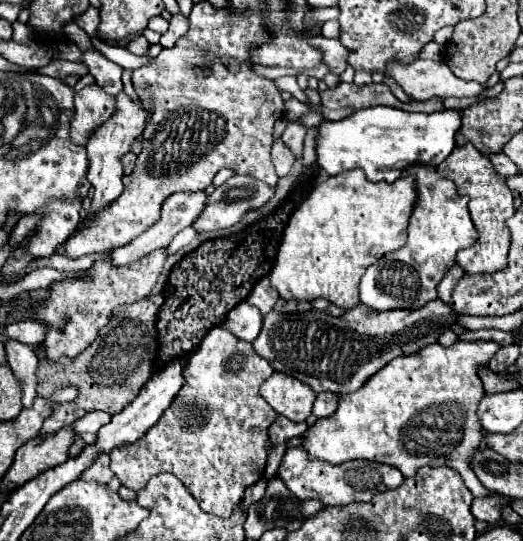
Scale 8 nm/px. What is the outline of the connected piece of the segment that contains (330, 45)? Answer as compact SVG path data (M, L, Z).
M319 38L319 46L323 46L325 64L327 64L335 74L341 74L341 72L347 68L349 50L341 44L339 38Z

